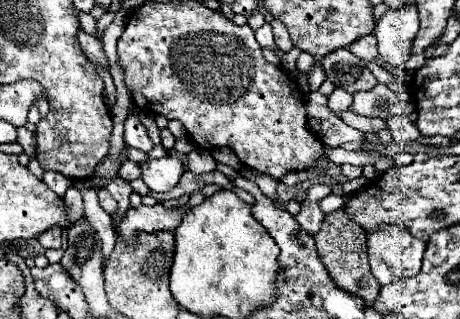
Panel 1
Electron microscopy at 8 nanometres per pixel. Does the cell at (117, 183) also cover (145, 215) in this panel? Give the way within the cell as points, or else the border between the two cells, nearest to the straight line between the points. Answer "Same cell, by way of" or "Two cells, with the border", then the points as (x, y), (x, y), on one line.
Two cells, with the border (117, 231), (121, 219), (123, 219), (123, 217), (125, 216), (125, 213), (128, 211), (128, 208), (131, 208)

